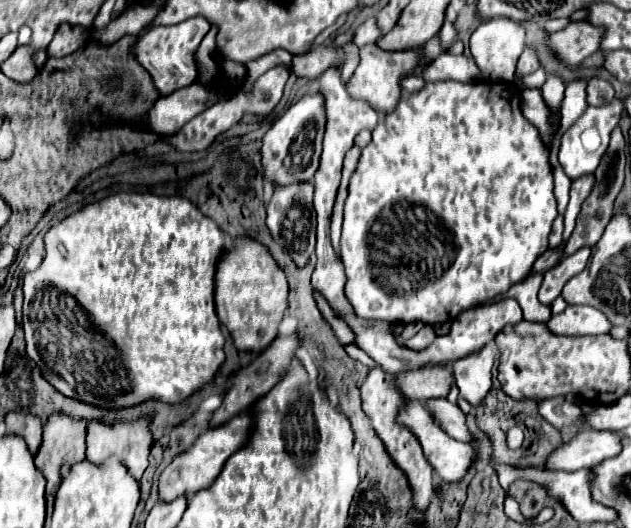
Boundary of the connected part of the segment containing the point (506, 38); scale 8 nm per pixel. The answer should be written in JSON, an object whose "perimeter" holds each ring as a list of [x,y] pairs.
{"perimeter":[[[491,19],[481,23],[475,33],[471,35],[471,55],[483,75],[485,81],[489,83],[503,83],[503,81],[513,81],[515,65],[519,55],[525,49],[525,31],[517,21],[511,19]]]}

